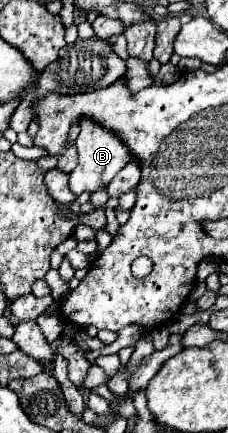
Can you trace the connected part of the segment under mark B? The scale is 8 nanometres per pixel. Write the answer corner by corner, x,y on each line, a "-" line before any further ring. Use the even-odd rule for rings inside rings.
81,120
79,122
81,126
81,132
75,140
75,146
77,146
77,152
79,152
79,164
77,168
69,174
69,190
79,196
83,192
97,192
97,190
103,190
115,176
119,170
125,168
125,164
131,162
131,154
129,150
123,146
123,142
109,130
89,122
89,120

